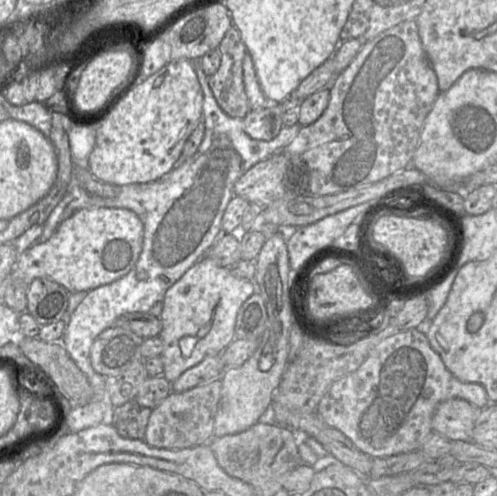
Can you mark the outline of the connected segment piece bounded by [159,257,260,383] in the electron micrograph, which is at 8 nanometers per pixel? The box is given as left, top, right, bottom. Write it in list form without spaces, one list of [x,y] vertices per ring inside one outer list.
[[[201,257],[186,270],[167,289],[162,300],[159,337],[163,342],[163,376],[172,383],[205,356],[221,355],[235,338],[236,317],[241,305],[256,292],[260,292],[260,288],[255,280],[237,277],[208,257]]]

